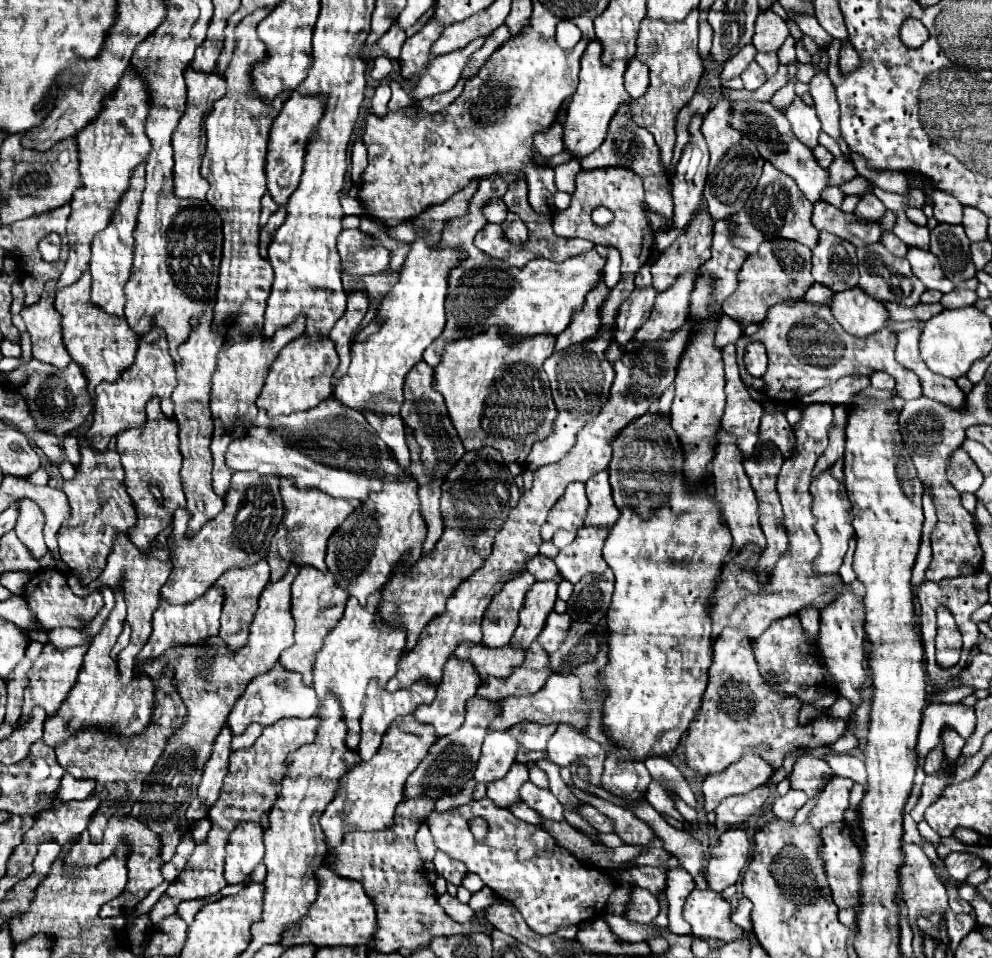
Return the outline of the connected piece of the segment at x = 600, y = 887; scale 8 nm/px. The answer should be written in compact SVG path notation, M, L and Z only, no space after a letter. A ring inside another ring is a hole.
M490 798L472 800L444 812L434 810L426 818L426 824L438 850L464 862L468 872L478 874L500 898L512 902L526 924L538 934L554 934L562 926L600 918L610 894L616 890L612 876L604 876L598 868L582 864L572 852L558 848L554 838L540 826L514 818L512 812L496 806ZM474 816L486 818L490 826L490 834L482 844L474 842L468 830L468 820Z

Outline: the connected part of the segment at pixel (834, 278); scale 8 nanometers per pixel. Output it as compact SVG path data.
M820 232L818 244L812 250L812 276L832 292L856 286L858 270L854 246L830 232Z

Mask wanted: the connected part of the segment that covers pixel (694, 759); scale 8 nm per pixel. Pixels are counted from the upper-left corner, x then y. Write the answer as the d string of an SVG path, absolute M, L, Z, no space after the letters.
M724 628L714 644L716 648L714 662L710 666L708 688L684 742L686 762L698 770L698 776L706 776L708 772L722 772L726 766L740 760L746 750L758 750L760 746L768 748L760 750L760 756L774 770L778 770L786 754L832 746L848 730L848 720L832 716L822 716L808 724L800 724L798 714L804 702L800 702L798 696L780 696L764 680L752 654L750 638L740 628Z

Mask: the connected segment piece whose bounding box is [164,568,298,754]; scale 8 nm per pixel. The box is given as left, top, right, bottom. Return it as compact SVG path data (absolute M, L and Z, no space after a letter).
M292 568L276 584L266 586L266 590L258 600L258 610L254 614L254 620L250 624L248 644L240 648L236 654L228 654L228 650L224 650L224 642L220 642L218 638L212 638L208 646L164 652L164 660L168 660L174 668L172 686L188 706L186 724L182 726L176 738L184 742L184 746L192 746L194 754L212 752L214 738L220 734L232 706L246 690L248 682L254 676L260 676L272 670L280 658L280 652L292 646L294 626L292 626L292 614L290 614L290 584L296 578L296 574L298 574L298 568Z

